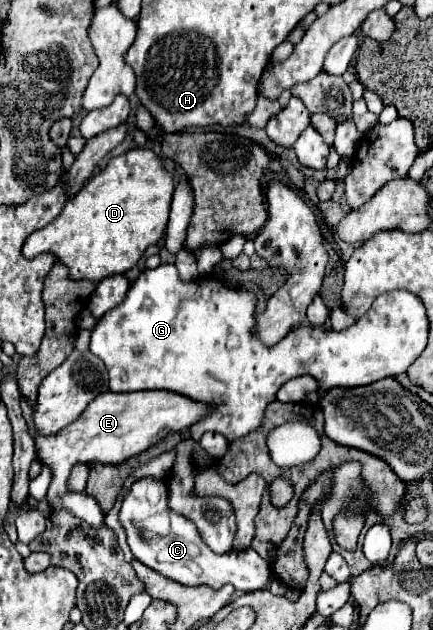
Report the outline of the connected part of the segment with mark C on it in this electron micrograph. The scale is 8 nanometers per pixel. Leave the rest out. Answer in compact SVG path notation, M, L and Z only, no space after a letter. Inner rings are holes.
M139 479L133 483L121 501L119 521L127 533L127 545L133 557L181 585L209 585L219 589L221 585L231 583L243 593L263 591L271 585L269 563L255 549L215 555L205 543L201 543L197 527L189 519L167 509L167 487L161 479Z

